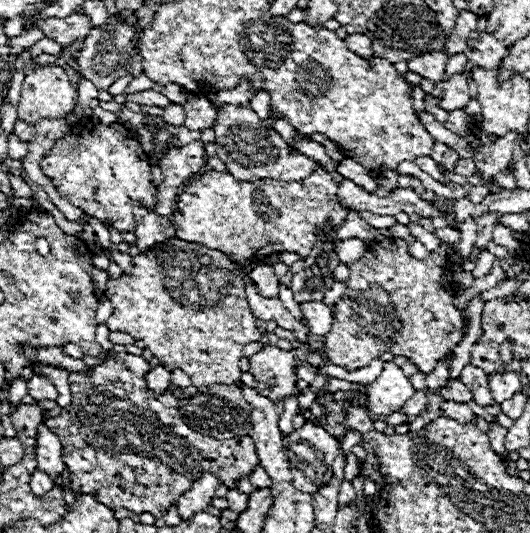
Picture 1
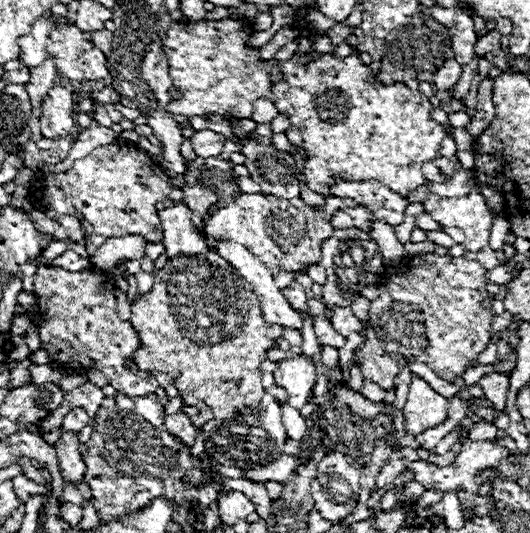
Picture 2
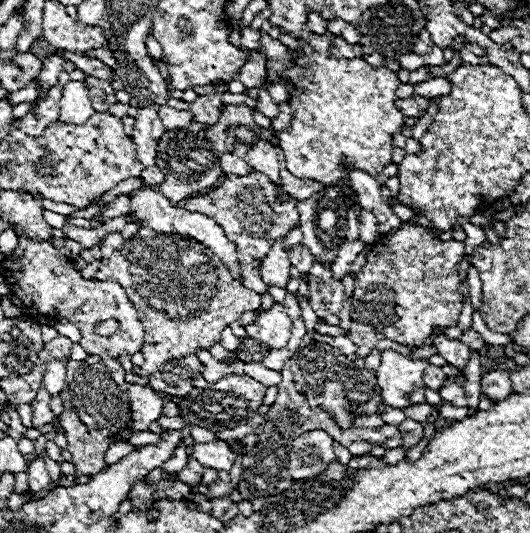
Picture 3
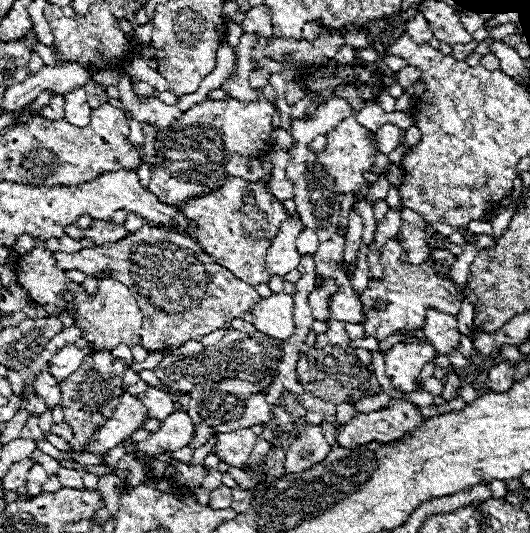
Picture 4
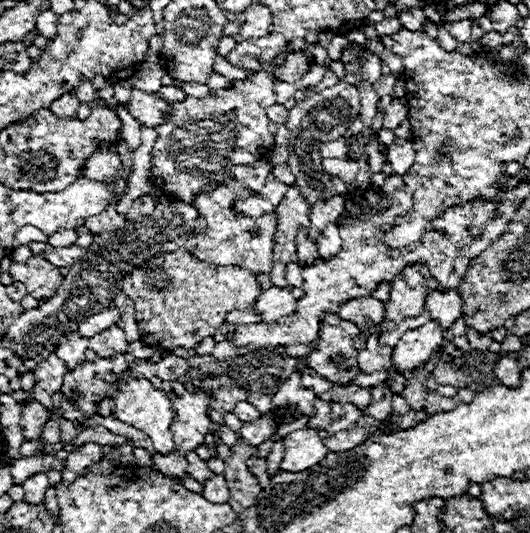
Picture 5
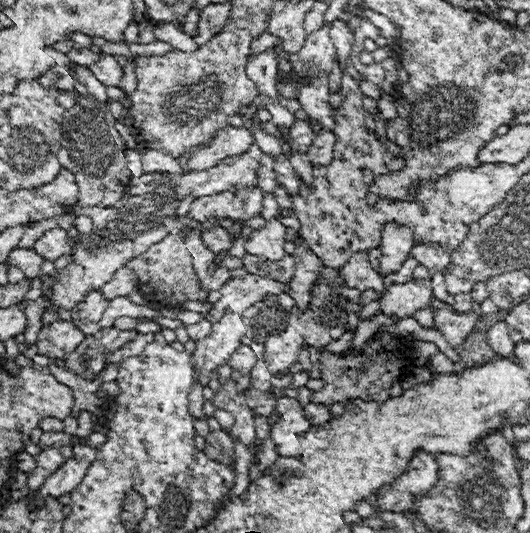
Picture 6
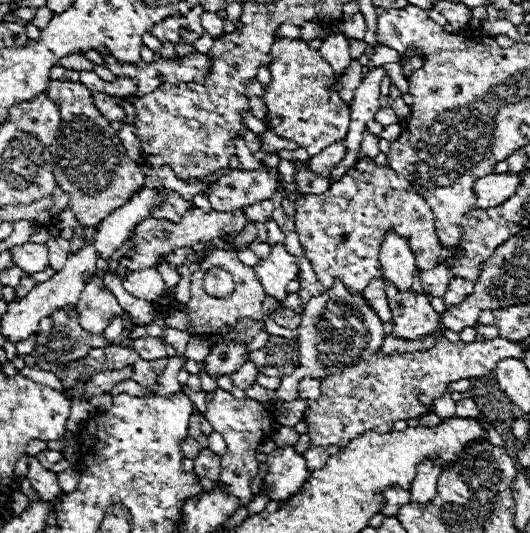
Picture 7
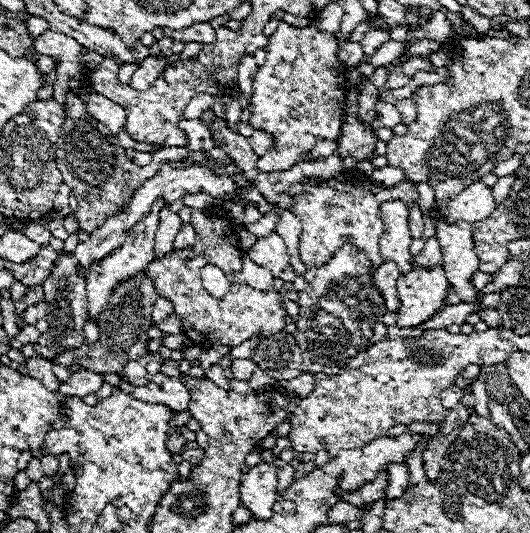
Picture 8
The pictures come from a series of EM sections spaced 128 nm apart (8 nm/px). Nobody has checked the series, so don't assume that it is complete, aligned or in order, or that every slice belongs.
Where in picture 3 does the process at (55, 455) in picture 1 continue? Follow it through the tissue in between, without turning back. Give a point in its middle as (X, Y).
(42, 406)

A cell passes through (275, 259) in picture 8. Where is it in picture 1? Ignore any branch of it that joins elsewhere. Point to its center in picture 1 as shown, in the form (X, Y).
(275, 369)

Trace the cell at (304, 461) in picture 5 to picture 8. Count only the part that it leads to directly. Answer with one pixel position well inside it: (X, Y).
(259, 487)

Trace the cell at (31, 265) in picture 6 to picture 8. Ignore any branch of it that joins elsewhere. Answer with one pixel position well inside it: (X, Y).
(4, 279)

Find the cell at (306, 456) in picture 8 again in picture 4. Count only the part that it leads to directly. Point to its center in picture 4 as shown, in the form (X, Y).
(386, 425)

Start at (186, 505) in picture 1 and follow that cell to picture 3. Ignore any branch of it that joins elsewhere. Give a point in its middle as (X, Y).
(221, 455)

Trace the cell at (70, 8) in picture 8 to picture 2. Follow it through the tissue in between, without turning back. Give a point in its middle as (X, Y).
(91, 16)

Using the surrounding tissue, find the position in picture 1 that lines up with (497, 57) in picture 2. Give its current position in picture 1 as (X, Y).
(477, 40)

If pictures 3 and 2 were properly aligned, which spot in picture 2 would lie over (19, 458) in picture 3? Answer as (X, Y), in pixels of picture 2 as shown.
(49, 491)

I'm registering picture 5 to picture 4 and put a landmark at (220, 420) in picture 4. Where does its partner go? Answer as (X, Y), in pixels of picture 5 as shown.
(216, 425)

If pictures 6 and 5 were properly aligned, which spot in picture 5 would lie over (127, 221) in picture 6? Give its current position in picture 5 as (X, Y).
(124, 241)

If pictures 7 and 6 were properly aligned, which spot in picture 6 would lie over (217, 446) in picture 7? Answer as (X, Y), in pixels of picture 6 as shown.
(220, 419)

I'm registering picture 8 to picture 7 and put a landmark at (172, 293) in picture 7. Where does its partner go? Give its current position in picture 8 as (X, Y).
(172, 294)

